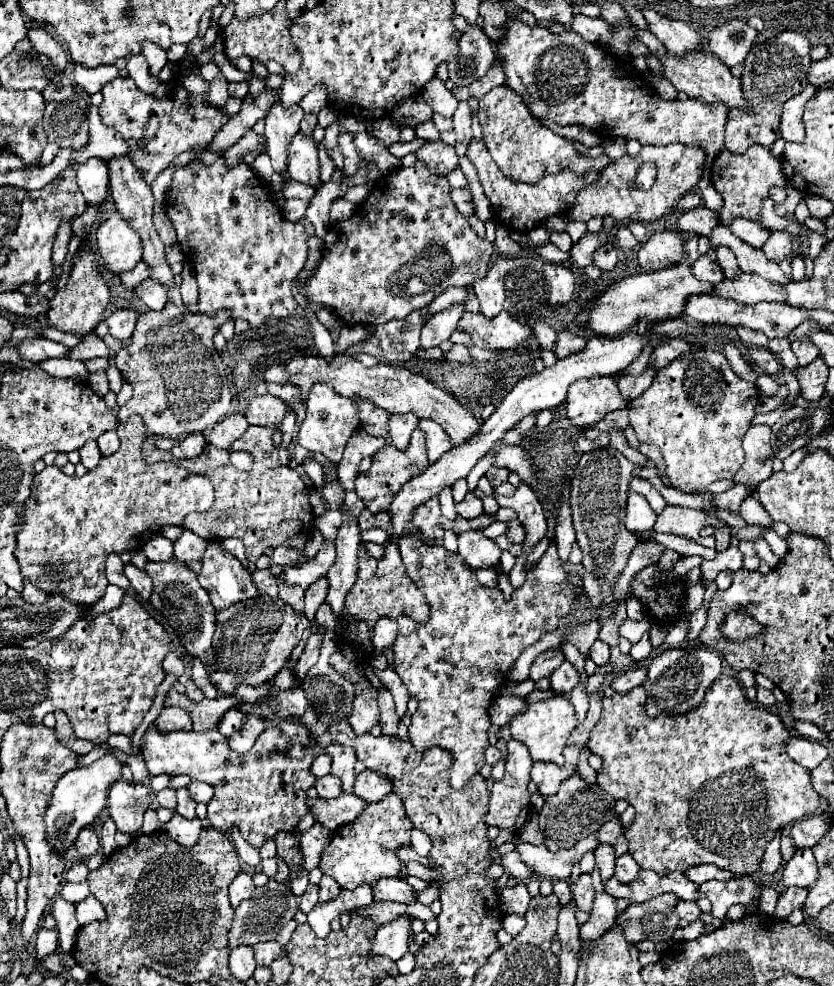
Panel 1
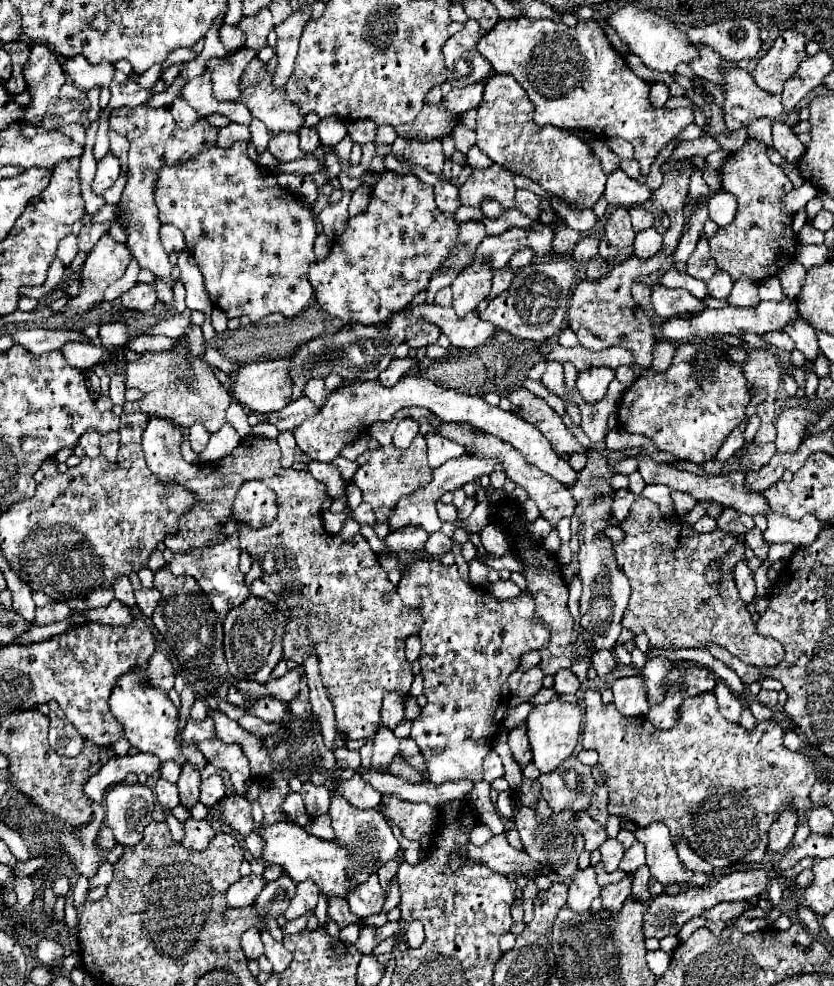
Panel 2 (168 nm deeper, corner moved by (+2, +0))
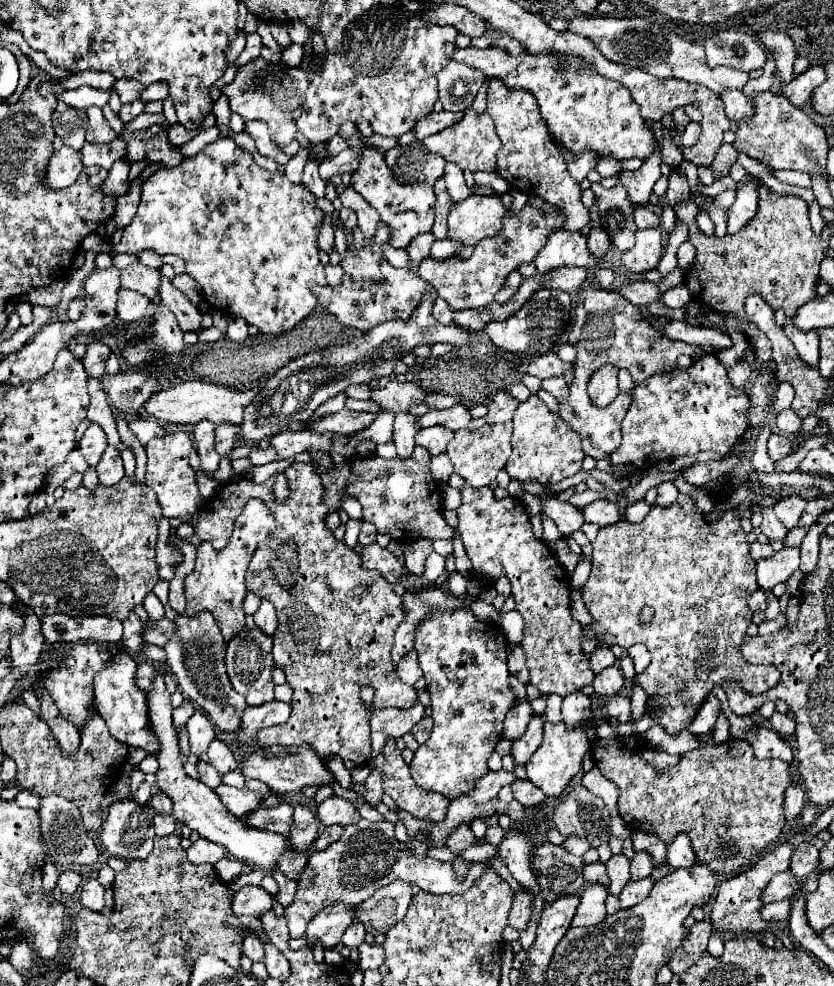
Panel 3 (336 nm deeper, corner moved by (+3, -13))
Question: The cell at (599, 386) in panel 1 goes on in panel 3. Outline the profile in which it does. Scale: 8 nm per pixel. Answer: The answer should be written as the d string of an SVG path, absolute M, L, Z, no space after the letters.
M602 366L598 368L590 382L588 382L588 394L596 406L608 406L618 396L618 368L616 366Z

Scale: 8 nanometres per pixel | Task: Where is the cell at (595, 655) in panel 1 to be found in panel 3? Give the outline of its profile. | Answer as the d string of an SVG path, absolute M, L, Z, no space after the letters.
M610 666L594 678L594 692L598 696L614 696L622 690L622 686L624 686L624 676L618 666Z

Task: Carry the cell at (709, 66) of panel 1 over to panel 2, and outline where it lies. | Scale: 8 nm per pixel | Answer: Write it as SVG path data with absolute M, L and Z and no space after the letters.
M721 67L721 75L723 75L721 91L723 91L723 97L725 97L725 101L723 101L723 111L725 111L725 125L727 125L729 131L741 129L741 127L745 127L749 121L759 119L759 117L769 117L771 121L777 119L777 117L785 117L785 123L787 123L789 127L793 127L793 125L799 123L799 115L797 115L797 113L783 115L781 97L779 97L779 95L771 95L771 93L759 89L749 71L737 69L737 67Z

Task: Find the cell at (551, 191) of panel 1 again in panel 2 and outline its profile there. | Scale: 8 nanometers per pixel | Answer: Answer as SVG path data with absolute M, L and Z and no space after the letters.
M493 163L485 169L473 169L469 179L459 187L459 197L463 205L471 207L477 207L483 197L493 197L503 209L515 209L515 191L513 173Z

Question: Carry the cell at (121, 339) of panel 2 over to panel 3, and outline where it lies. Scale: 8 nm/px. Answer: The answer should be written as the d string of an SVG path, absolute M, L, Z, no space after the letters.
M94 342L94 344L88 344L86 348L86 354L82 358L82 364L86 368L86 374L90 378L96 378L100 380L102 374L104 374L104 366L106 366L106 360L110 356L110 348L106 344L100 344L100 342Z

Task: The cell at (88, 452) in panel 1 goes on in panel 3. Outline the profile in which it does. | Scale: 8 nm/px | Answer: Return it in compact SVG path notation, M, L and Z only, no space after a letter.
M92 422L86 428L86 432L84 432L82 440L80 440L80 448L78 450L82 452L82 456L86 458L86 462L90 466L96 466L100 462L100 456L104 454L106 446L108 446L108 442L106 442L104 430L96 422Z

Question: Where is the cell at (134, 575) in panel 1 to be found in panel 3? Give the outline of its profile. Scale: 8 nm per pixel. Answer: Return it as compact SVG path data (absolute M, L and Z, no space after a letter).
M168 618L160 620L160 622L154 624L152 628L148 628L148 626L150 626L150 622L144 624L144 642L154 644L154 646L160 646L160 648L164 648L164 644L166 644L166 642L172 638L172 634L176 632L176 624L174 624L172 620L168 620Z

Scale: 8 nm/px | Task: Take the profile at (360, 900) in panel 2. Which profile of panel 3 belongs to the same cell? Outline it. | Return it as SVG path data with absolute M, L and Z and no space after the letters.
M334 904L326 910L322 910L320 914L316 914L310 920L310 926L306 928L306 940L308 946L314 948L316 944L322 944L324 950L334 948L344 930L354 922L354 908L352 906L344 906L344 904Z

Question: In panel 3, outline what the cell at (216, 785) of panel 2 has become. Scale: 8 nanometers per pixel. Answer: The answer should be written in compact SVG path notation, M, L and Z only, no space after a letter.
M220 784L214 792L222 800L222 804L238 818L256 810L264 802L264 796L260 796L258 792L254 792L250 788L230 788L230 786Z

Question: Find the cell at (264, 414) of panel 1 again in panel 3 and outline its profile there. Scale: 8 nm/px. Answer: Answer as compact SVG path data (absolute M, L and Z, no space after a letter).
M348 408L330 414L322 420L316 420L310 424L310 430L314 432L338 432L338 434L352 434L354 430L364 430L376 420L374 414L370 412L352 412Z

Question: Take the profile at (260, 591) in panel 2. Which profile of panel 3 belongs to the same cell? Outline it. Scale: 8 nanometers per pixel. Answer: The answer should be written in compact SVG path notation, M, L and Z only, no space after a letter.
M262 600L258 612L254 614L254 622L256 622L256 626L258 626L266 636L272 636L274 630L278 628L276 610L274 610L274 606L272 606L268 600Z

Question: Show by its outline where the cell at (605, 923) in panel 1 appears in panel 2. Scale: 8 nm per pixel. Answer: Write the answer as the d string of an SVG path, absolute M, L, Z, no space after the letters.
M631 877L623 879L623 881L617 883L617 885L603 887L603 889L601 889L601 903L603 903L603 909L615 915L617 909L623 905L623 901L625 901L629 895L631 895Z

